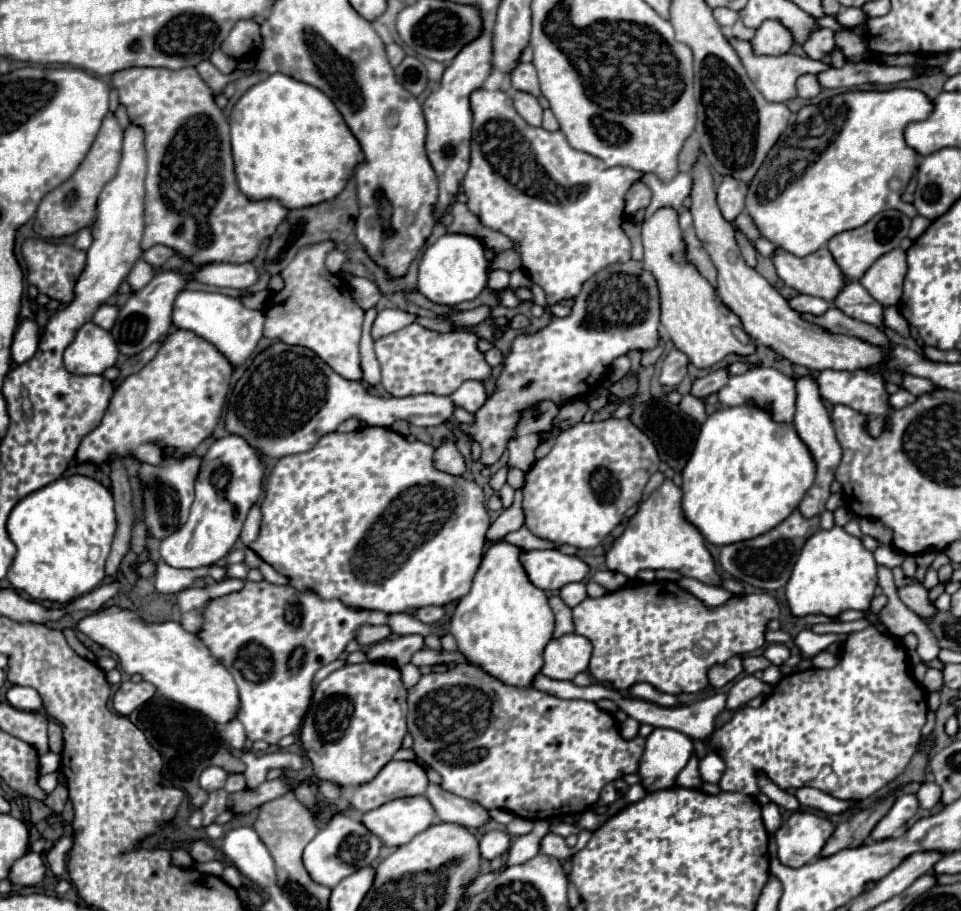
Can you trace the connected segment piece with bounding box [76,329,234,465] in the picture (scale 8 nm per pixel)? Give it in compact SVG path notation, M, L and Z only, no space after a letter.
M186 329L170 333L162 341L156 357L148 365L144 365L138 373L126 377L124 383L116 389L102 423L82 439L76 453L78 461L104 463L110 459L112 453L116 453L118 457L126 457L132 453L138 461L158 465L162 461L162 447L166 445L176 447L178 455L192 453L206 437L212 435L216 423L220 421L232 371L234 369L230 361L206 339Z

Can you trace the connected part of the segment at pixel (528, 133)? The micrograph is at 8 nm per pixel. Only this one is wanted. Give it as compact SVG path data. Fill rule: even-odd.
M476 89L470 95L470 107L474 113L472 157L470 169L462 181L468 209L482 225L514 241L514 249L522 255L524 269L530 279L544 289L548 305L576 299L580 287L596 275L596 271L630 259L632 245L620 223L624 221L624 195L642 173L628 167L604 167L600 159L572 149L562 131L546 131L528 125L516 113L512 99L504 91Z

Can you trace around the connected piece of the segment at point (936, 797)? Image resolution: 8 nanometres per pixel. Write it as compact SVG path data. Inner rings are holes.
M922 783L916 797L918 797L922 809L932 809L932 807L936 807L940 803L942 791L940 791L940 787L936 783Z

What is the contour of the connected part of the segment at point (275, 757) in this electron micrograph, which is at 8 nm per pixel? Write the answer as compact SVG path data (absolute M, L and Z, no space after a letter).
M244 751L240 759L246 763L244 777L246 777L246 785L250 789L254 789L260 783L264 783L266 781L266 773L270 769L288 767L288 769L296 769L298 771L298 769L304 769L308 765L306 757L296 755L296 753L288 753L288 751L276 751L276 753L264 753L264 755L258 755L254 751Z

